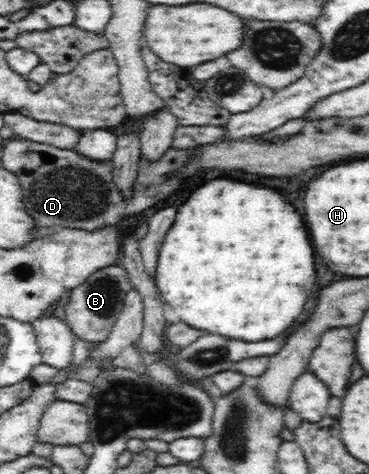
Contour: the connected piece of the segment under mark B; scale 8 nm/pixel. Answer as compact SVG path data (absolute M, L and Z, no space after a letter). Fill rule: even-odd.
M116 264L101 268L90 275L80 286L73 288L68 294L68 302L65 310L65 320L76 338L85 342L100 343L106 340L122 312L126 294L132 288L128 271L123 266Z

